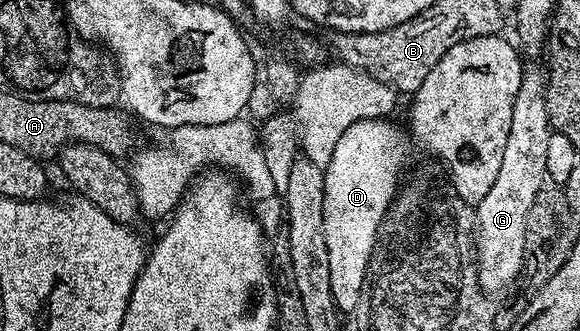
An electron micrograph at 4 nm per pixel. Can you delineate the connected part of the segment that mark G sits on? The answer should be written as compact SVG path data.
M532 68L525 72L514 99L514 115L510 115L510 135L506 135L506 151L498 179L482 199L475 202L476 263L480 286L489 295L515 282L521 276L526 260L521 254L521 241L526 235L526 215L534 199L546 185L546 146L553 130L548 120L548 94L543 72Z

